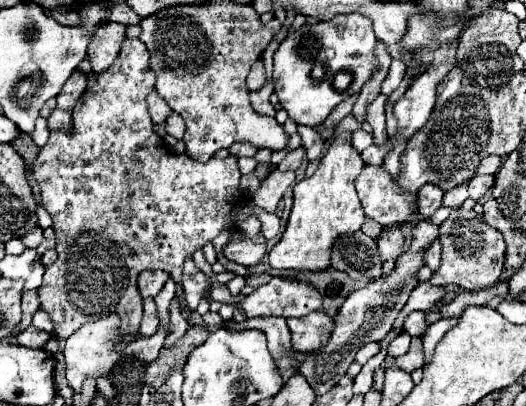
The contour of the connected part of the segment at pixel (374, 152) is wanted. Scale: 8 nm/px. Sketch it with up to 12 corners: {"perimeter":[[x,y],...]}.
{"perimeter":[[391,142],[383,148],[369,146],[361,152],[365,164],[383,164]]}

